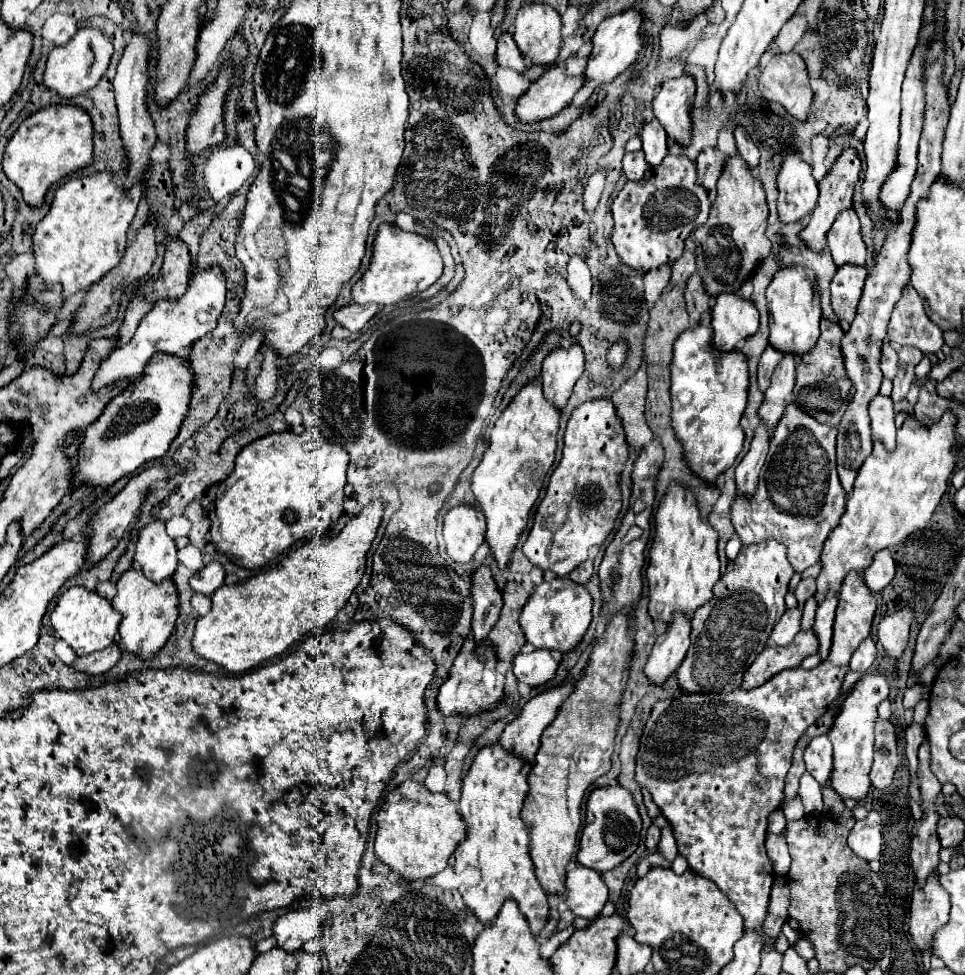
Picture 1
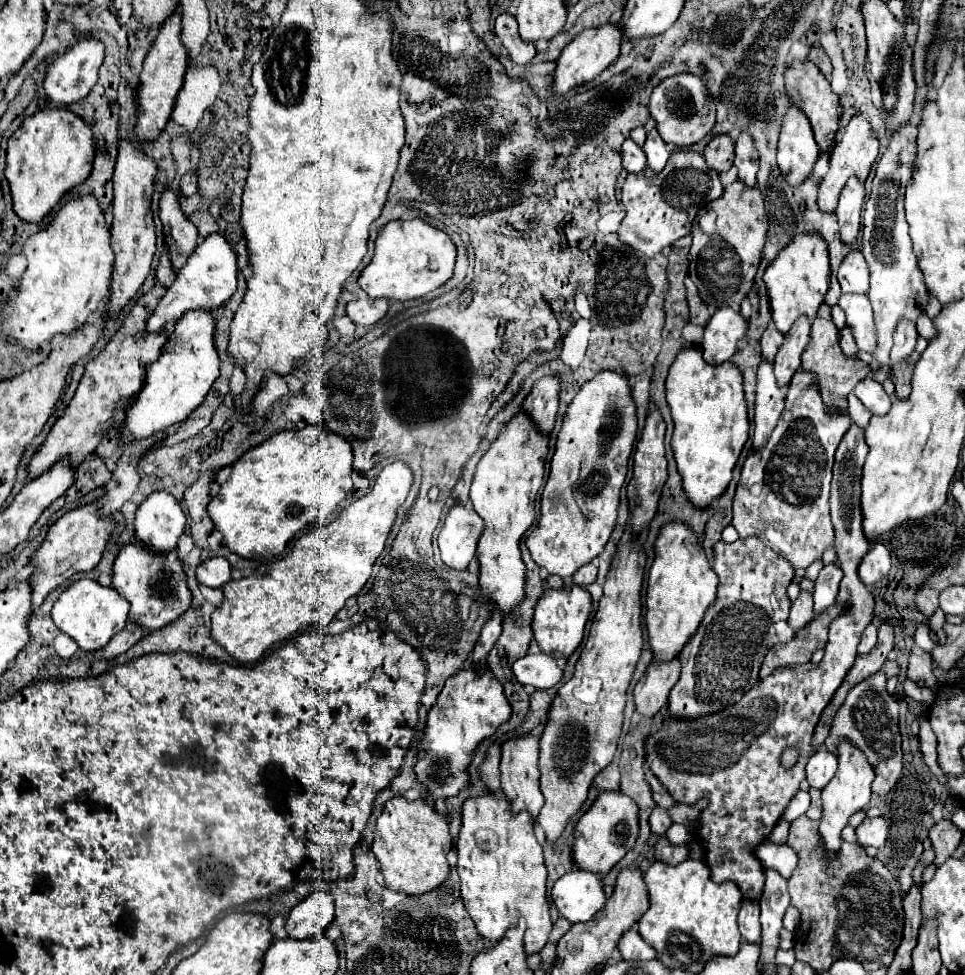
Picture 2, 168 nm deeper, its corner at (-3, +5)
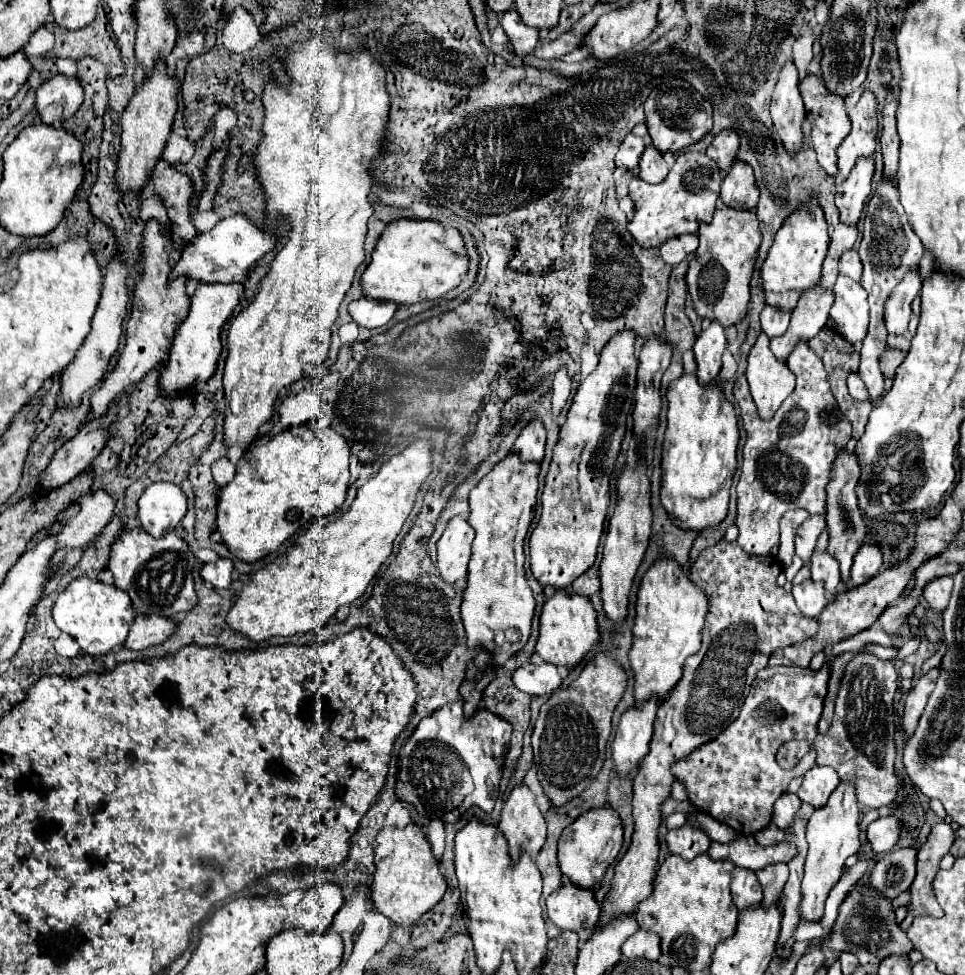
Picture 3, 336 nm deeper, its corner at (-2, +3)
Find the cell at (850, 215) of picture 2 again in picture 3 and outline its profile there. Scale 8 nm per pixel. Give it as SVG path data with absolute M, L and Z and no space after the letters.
M858 158L856 166L852 168L850 176L836 186L836 206L840 210L840 220L844 224L854 226L860 220L864 210L864 202L872 192L872 174L874 174L874 160L872 158Z

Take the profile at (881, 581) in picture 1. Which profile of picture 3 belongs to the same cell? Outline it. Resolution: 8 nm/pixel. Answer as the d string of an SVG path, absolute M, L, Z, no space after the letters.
M862 546L858 550L858 554L854 556L854 564L852 564L852 572L850 572L850 580L854 586L860 586L864 582L868 582L870 578L874 578L880 568L882 568L884 560L882 560L882 552L878 546Z

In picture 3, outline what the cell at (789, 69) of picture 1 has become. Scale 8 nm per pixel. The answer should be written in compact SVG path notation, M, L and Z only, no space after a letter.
M808 74L804 80L800 80L800 92L802 92L802 98L804 98L806 116L808 116L810 124L812 124L810 144L814 146L814 150L818 154L818 162L820 162L820 166L830 176L838 176L838 168L836 168L836 148L842 144L842 140L850 132L850 120L848 120L848 114L844 110L844 100L838 98L836 94L832 94L826 88L824 78L812 76L812 74Z

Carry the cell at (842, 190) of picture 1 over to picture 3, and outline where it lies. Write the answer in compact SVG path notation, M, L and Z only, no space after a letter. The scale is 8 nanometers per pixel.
M862 92L860 102L850 110L852 130L838 146L838 172L842 178L850 174L860 156L874 156L878 138L878 118L876 118L876 98L872 92Z

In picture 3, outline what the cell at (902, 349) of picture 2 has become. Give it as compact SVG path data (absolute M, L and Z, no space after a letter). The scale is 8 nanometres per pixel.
M918 270L910 272L890 294L888 302L886 302L886 310L884 310L884 320L886 320L886 328L890 334L904 334L908 330L908 322L912 316L912 300L918 296L922 284L920 284L920 276Z

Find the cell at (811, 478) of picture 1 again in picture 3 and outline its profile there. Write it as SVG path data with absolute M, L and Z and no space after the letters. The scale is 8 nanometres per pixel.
M798 344L788 356L788 368L796 376L794 392L784 400L782 408L770 422L762 422L756 404L748 394L746 376L734 384L734 396L742 408L742 422L748 432L744 444L744 464L736 486L740 530L738 544L758 556L776 556L780 546L780 518L788 510L806 510L810 516L824 516L826 512L826 484L830 480L830 466L836 452L852 438L852 424L838 408L822 360L808 348Z

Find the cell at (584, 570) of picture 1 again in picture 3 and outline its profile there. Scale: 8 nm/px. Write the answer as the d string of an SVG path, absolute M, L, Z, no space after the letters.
M590 568L580 578L576 578L574 584L572 584L572 590L576 594L580 594L580 596L592 596L592 594L596 594L600 590L600 580L598 580L596 570Z

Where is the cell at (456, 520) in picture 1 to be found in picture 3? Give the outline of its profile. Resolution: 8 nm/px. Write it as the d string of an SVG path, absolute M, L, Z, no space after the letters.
M454 516L438 540L438 570L448 584L466 576L472 540L474 528L470 528L466 518Z

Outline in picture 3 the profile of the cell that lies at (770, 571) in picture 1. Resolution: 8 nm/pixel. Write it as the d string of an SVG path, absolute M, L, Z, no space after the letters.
M718 542L706 548L690 568L690 578L708 594L710 610L702 632L702 648L684 664L682 680L658 708L650 752L634 776L634 836L628 852L614 868L610 892L602 902L600 924L614 916L636 912L638 904L652 894L652 878L658 862L660 804L670 796L674 776L670 764L688 756L700 744L716 738L740 714L750 686L778 648L792 646L816 634L816 618L804 618L790 592L776 584L782 564L774 556L746 554L736 542Z

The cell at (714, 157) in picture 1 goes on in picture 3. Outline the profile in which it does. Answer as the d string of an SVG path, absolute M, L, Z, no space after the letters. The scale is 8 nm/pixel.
M728 128L722 130L718 136L714 136L712 144L708 146L706 154L720 166L720 168L728 168L734 160L736 160L736 152L740 146L740 138L736 134L736 130Z

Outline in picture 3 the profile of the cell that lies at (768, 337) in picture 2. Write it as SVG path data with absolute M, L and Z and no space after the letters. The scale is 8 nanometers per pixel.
M766 304L760 314L760 320L762 320L762 332L766 332L766 336L770 336L770 338L782 336L788 328L790 312L778 312Z

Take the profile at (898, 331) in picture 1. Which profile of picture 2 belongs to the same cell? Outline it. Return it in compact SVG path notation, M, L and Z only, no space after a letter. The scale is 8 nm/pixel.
M907 124L899 134L889 134L889 146L877 162L875 178L871 184L871 194L865 202L863 212L863 244L861 254L869 266L869 290L867 298L873 306L875 330L877 330L877 346L871 352L873 370L889 366L891 352L891 336L895 330L897 318L911 318L913 322L925 312L927 304L927 288L923 282L923 272L917 266L917 256L911 248L909 226L905 220L903 208L903 186L907 186L907 178L911 176L911 154L915 154L915 126Z

